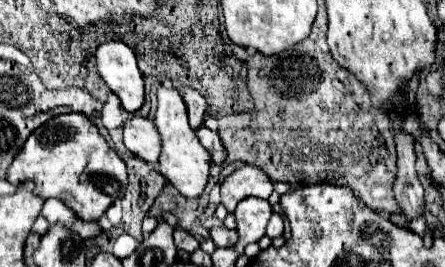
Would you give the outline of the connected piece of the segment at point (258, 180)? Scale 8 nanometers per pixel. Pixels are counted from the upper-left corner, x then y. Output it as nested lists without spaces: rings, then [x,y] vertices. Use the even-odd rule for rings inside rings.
[[[243,165],[221,183],[221,203],[227,207],[229,213],[233,213],[235,205],[245,197],[269,199],[271,193],[273,181],[257,165]]]

